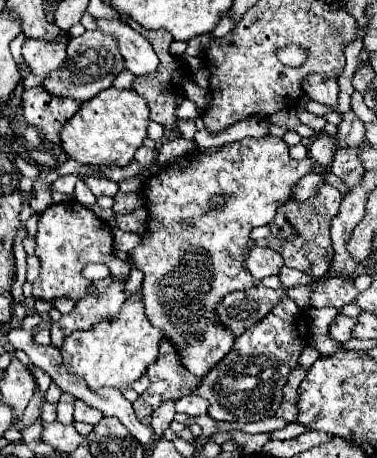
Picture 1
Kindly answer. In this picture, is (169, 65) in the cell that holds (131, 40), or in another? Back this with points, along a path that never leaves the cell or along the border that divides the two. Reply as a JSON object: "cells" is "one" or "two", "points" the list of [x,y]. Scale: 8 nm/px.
{"cells":"two","points":[[120,18],[120,20],[123,20],[129,27],[140,33],[153,46],[159,58],[159,66],[154,73],[146,76],[136,76]]}

